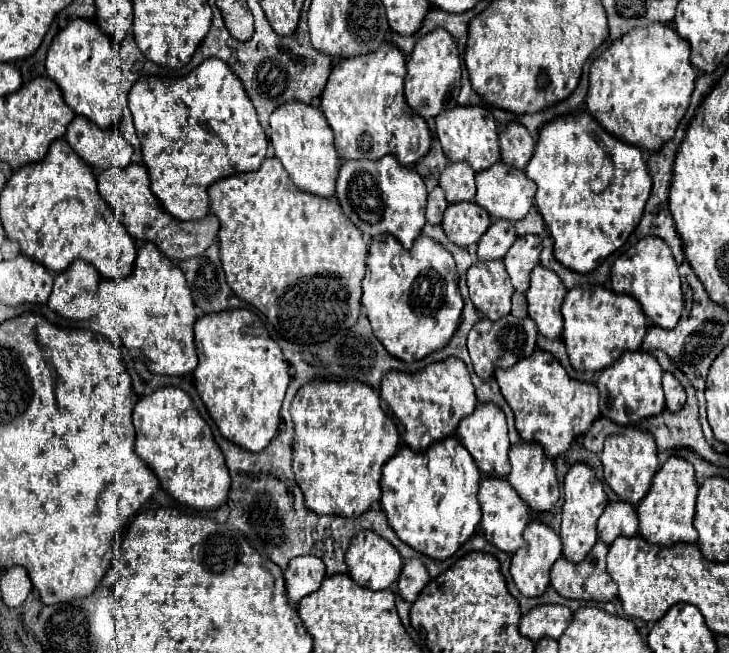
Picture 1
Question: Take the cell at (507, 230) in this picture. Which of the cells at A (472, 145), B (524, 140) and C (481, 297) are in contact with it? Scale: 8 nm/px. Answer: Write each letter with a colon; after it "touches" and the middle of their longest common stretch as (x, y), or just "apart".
A: apart
B: apart
C: touches (491, 260)

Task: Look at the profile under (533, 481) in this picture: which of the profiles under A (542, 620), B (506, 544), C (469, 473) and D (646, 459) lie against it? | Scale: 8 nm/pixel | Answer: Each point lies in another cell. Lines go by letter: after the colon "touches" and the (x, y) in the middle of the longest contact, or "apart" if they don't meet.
A: apart
B: touches (519, 495)
C: apart
D: apart

